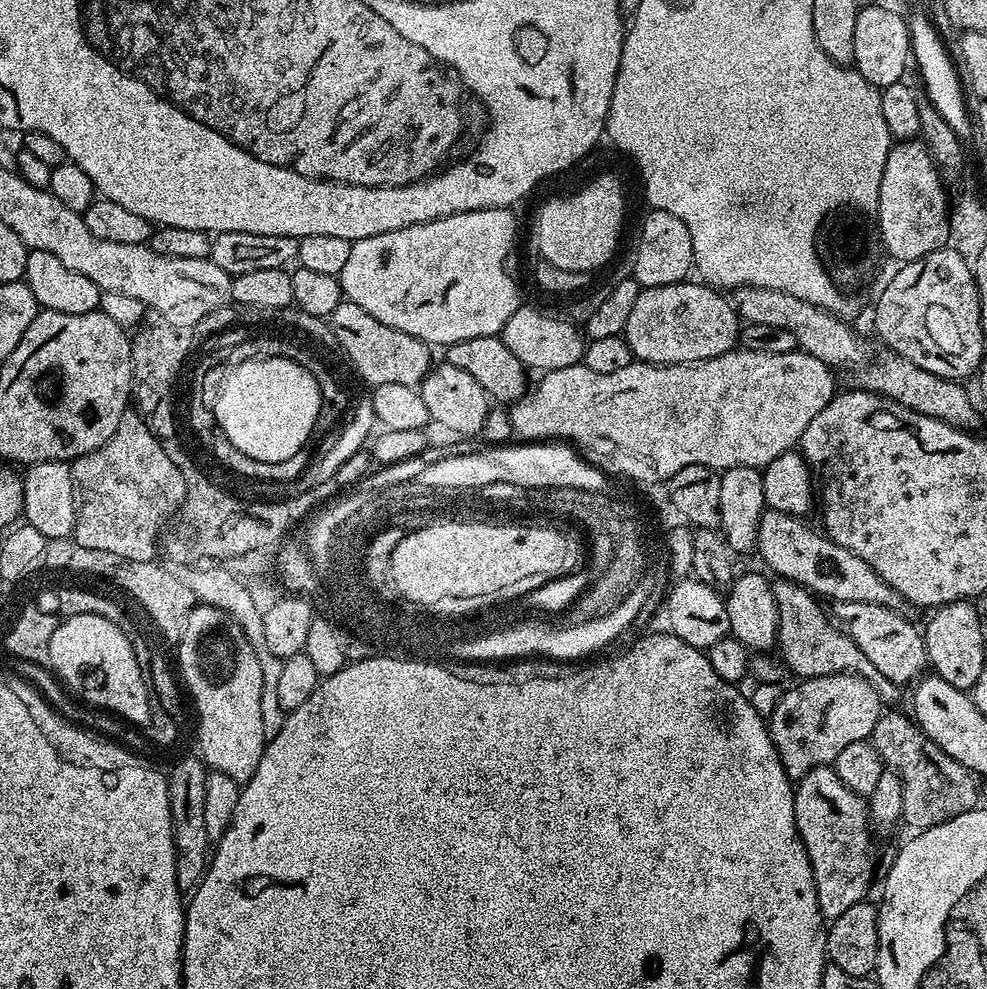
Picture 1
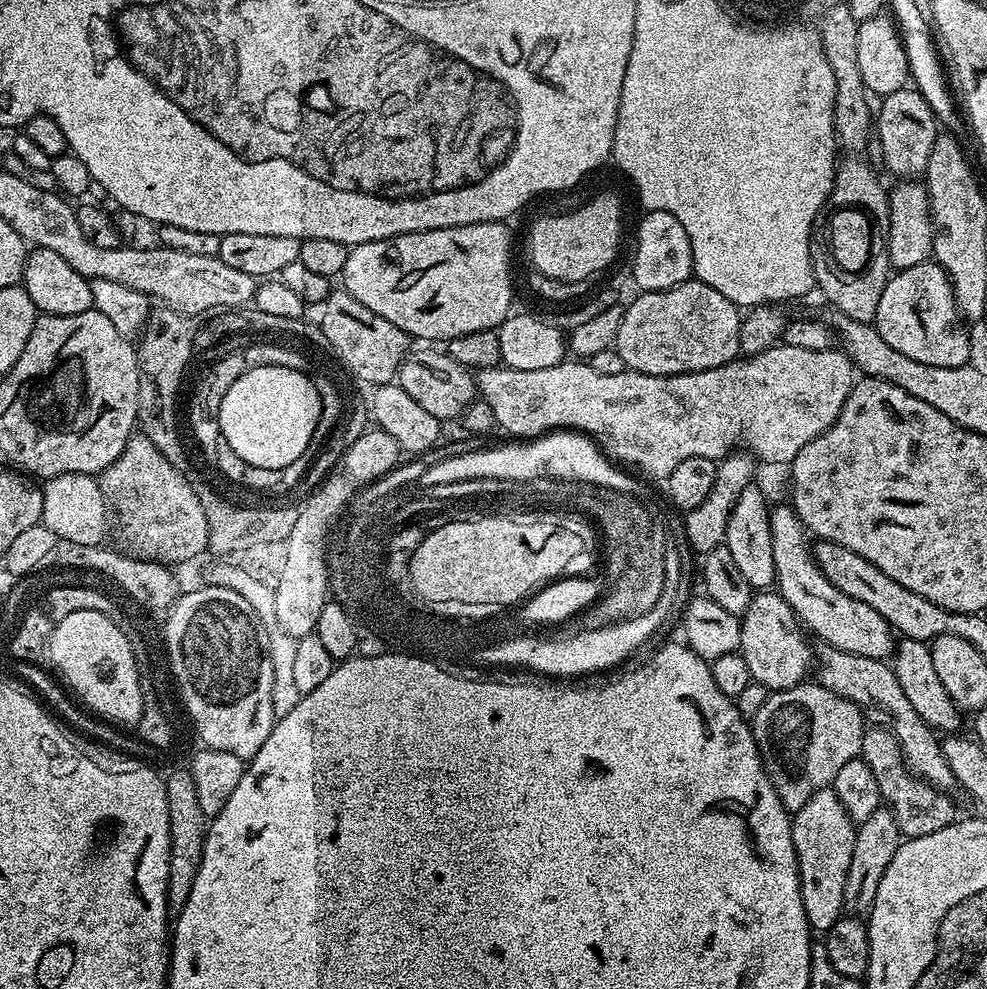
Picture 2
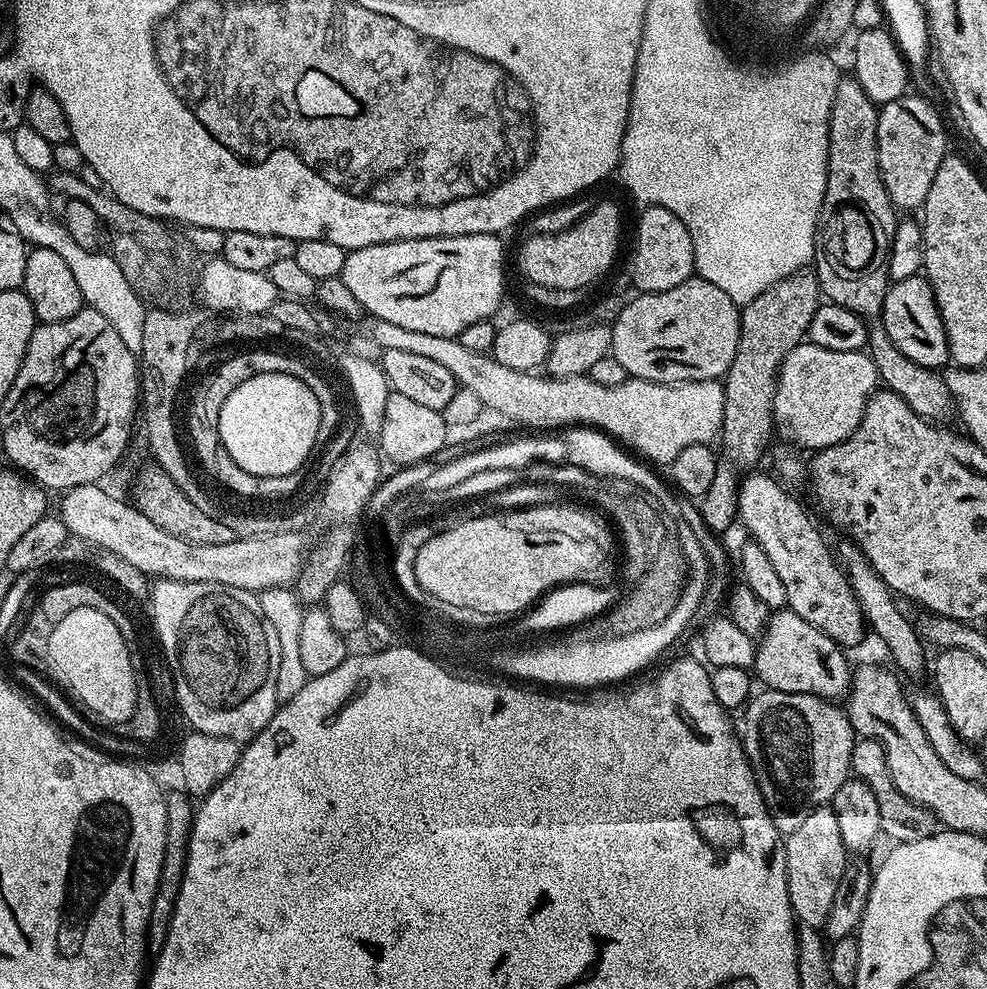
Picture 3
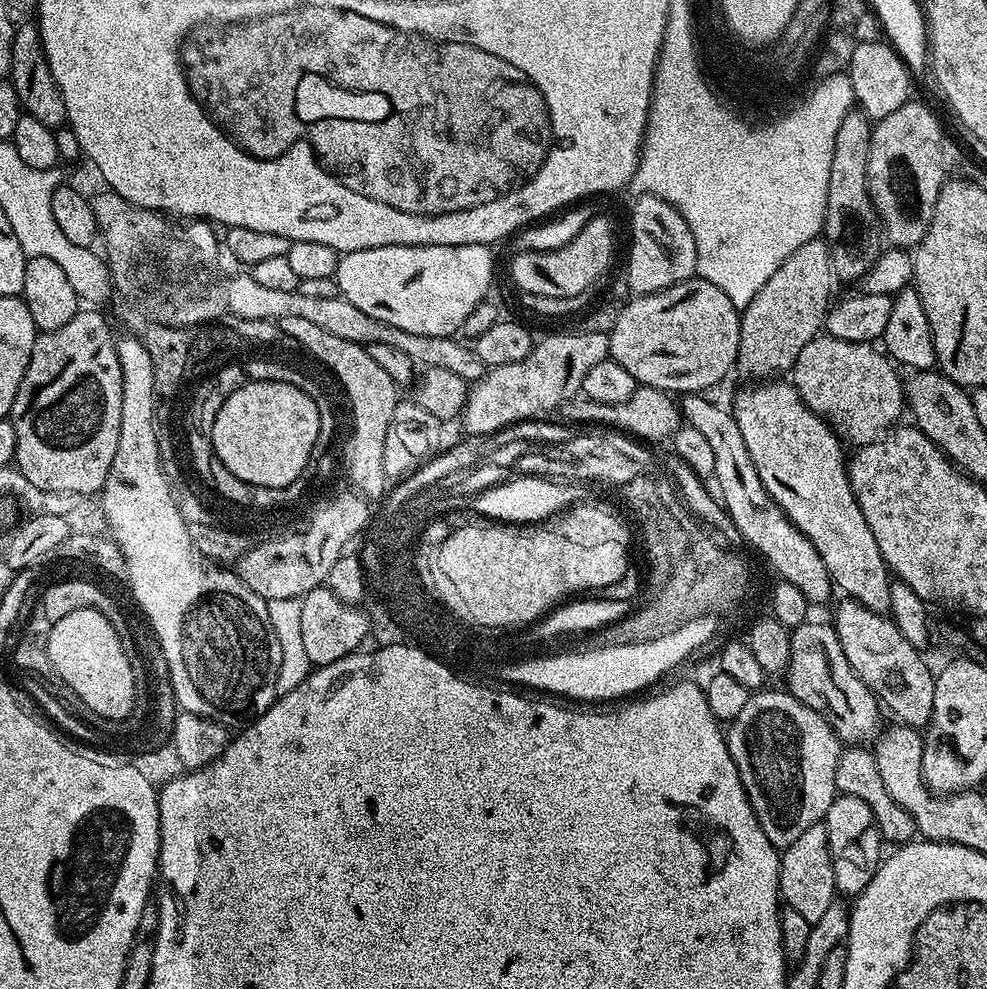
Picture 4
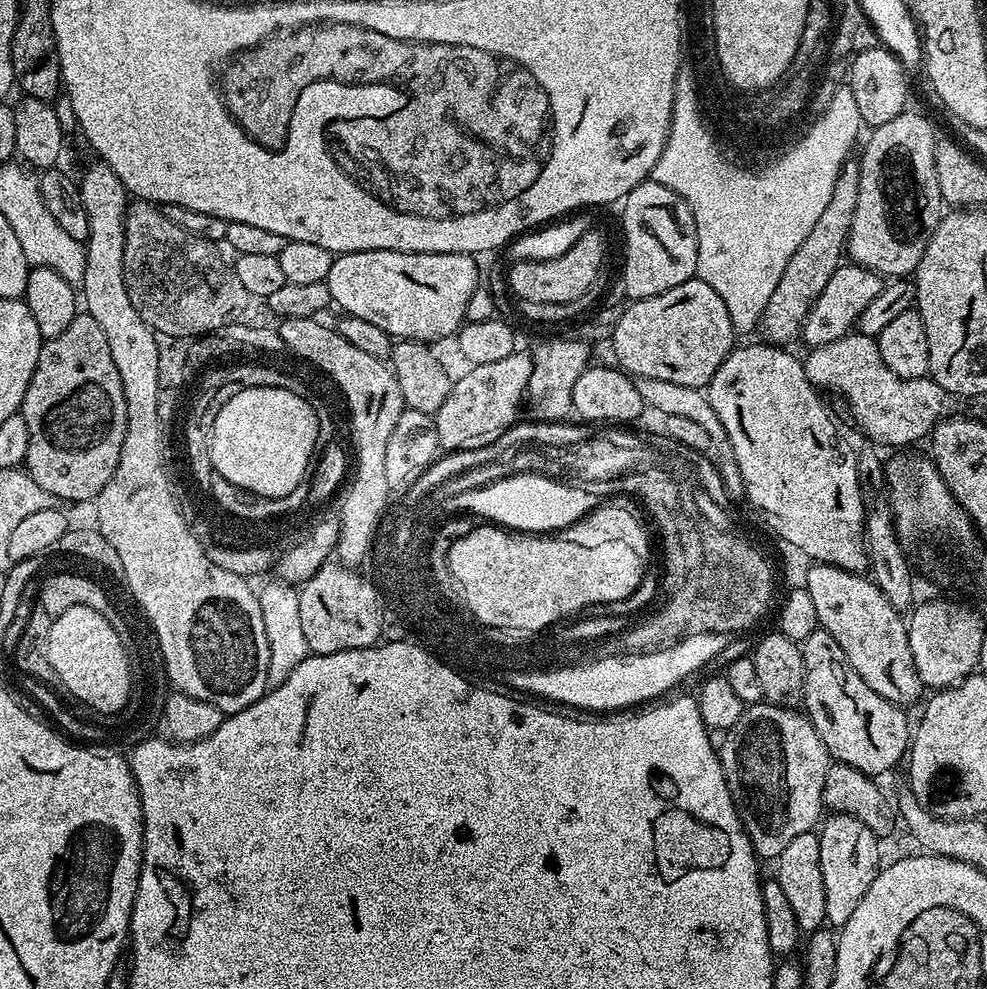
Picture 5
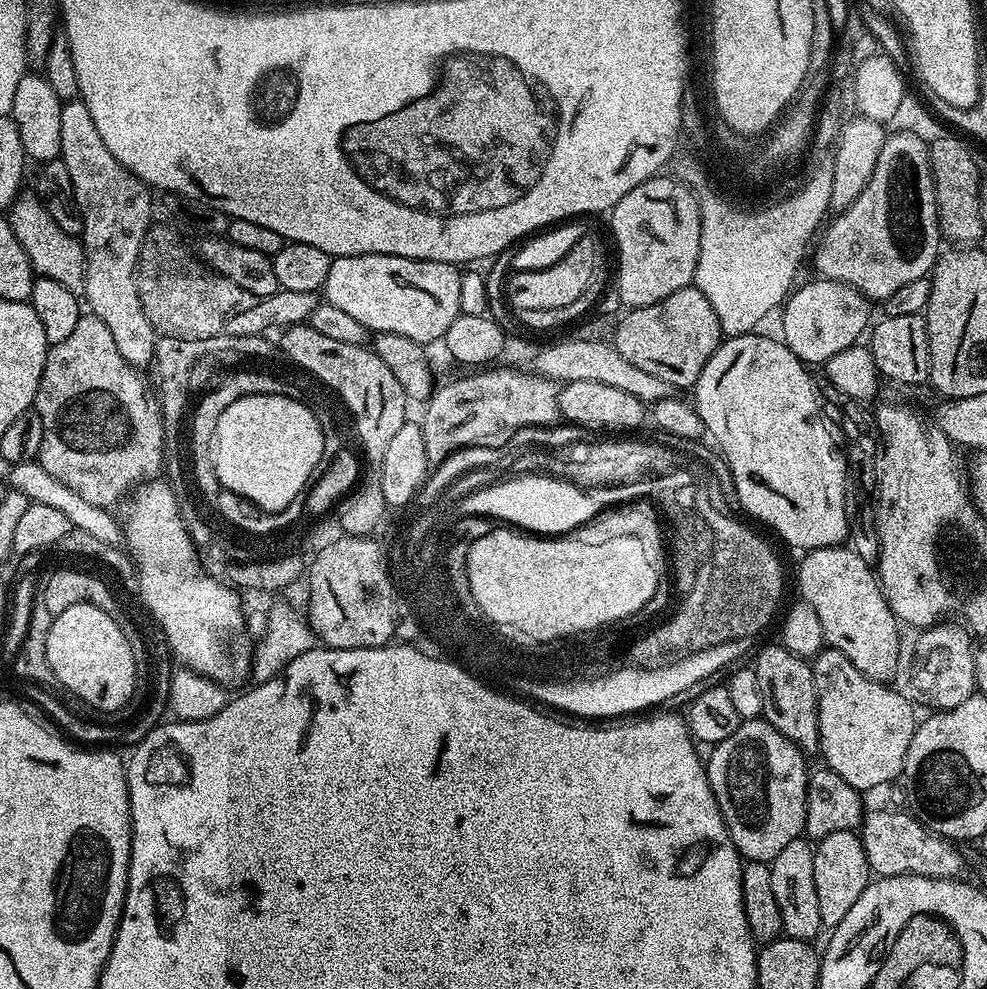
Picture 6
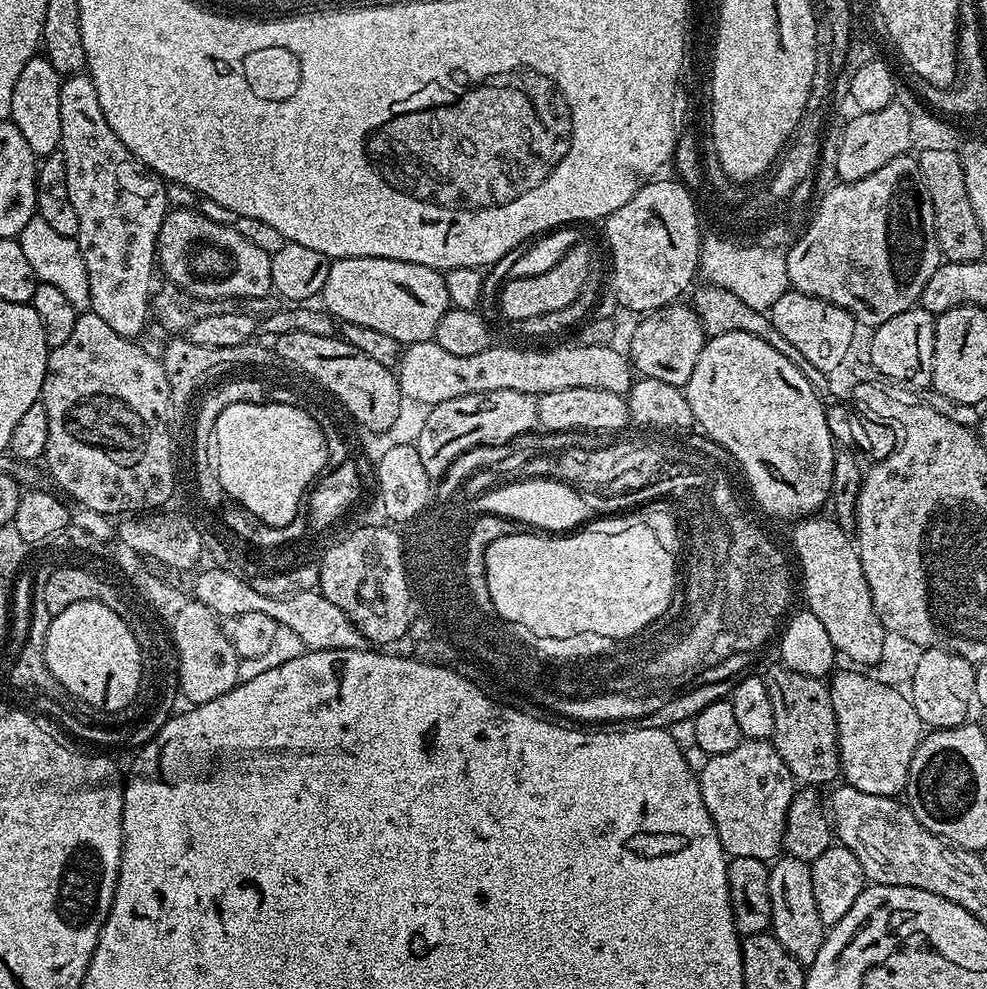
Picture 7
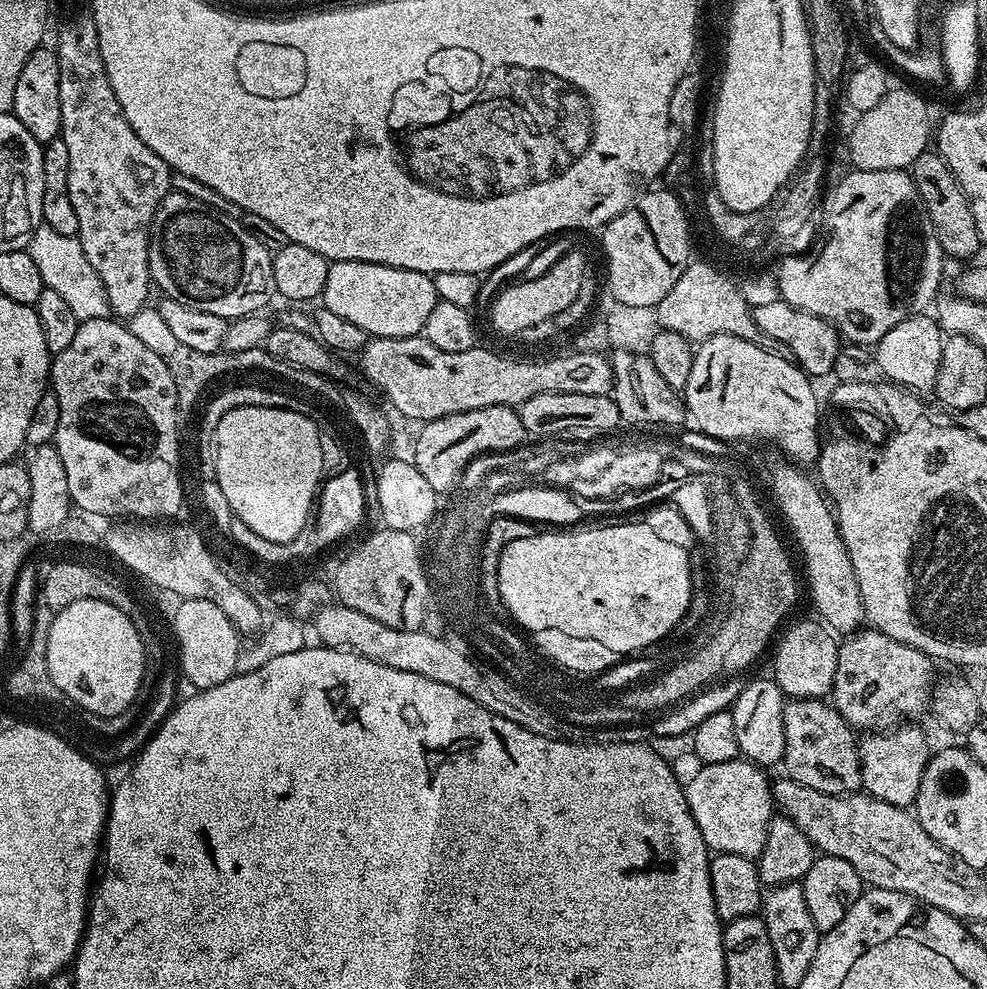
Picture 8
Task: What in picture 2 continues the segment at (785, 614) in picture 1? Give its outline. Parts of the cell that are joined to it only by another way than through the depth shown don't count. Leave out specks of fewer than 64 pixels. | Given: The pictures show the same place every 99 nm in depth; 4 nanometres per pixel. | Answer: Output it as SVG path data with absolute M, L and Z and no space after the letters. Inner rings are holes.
M821 643L819 647L818 663L814 668L818 683L826 690L857 704L869 725L887 728L892 732L900 744L904 765L913 776L920 777L936 788L951 789L956 784L956 779L940 749L941 737L929 724L922 722L922 718L918 718L914 706L910 706L910 698L906 698L906 693L902 691L902 685L898 682L891 663L862 658L858 654L846 654L826 643Z

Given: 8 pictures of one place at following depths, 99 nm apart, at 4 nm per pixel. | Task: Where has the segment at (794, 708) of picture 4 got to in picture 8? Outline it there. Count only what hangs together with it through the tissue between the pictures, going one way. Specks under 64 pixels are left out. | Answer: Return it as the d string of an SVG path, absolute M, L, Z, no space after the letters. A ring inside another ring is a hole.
M737 758L730 762L704 764L689 784L684 785L686 802L702 838L713 853L742 854L759 858L774 815L772 784L763 767ZM773 808L773 809L772 809Z

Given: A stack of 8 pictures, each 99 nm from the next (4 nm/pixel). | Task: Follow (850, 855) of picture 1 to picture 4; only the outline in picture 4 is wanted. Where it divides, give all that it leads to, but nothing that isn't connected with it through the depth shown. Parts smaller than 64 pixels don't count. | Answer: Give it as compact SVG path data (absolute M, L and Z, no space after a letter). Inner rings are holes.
M823 823L810 826L780 858L780 898L787 907L798 910L806 922L813 924L826 915L826 909L837 899L834 862L830 856L828 832Z

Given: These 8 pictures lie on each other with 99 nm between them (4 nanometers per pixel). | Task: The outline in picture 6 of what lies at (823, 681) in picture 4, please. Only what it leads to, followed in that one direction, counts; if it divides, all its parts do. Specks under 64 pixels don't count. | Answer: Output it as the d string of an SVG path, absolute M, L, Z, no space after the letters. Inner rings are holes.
M827 646L811 661L812 677L816 683L818 694L818 724L820 726L819 755L824 755L823 763L834 774L842 778L842 782L850 782L850 786L867 790L880 788L892 779L899 777L904 770L906 750L910 750L910 738L914 738L914 730L918 723L918 715L912 709L912 704L900 692L888 688L887 683L872 680L846 654L836 648Z

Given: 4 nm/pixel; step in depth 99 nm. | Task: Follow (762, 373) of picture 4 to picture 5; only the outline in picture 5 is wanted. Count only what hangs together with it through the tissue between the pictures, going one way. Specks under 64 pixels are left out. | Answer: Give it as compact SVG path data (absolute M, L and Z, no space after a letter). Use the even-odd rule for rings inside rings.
M849 158L838 174L838 182L834 182L834 194L830 194L826 210L822 210L818 222L814 222L814 230L806 234L802 246L790 254L790 262L786 262L786 270L782 270L782 278L778 278L778 286L774 286L774 294L770 294L770 302L766 302L766 308L760 315L758 328L764 331L763 339L767 343L788 346L795 336L797 339L801 335L804 319L812 309L812 303L818 298L822 286L830 282L830 274L834 274L834 270L838 270L842 263L848 242L848 228L858 206L859 189L860 166L855 159Z

